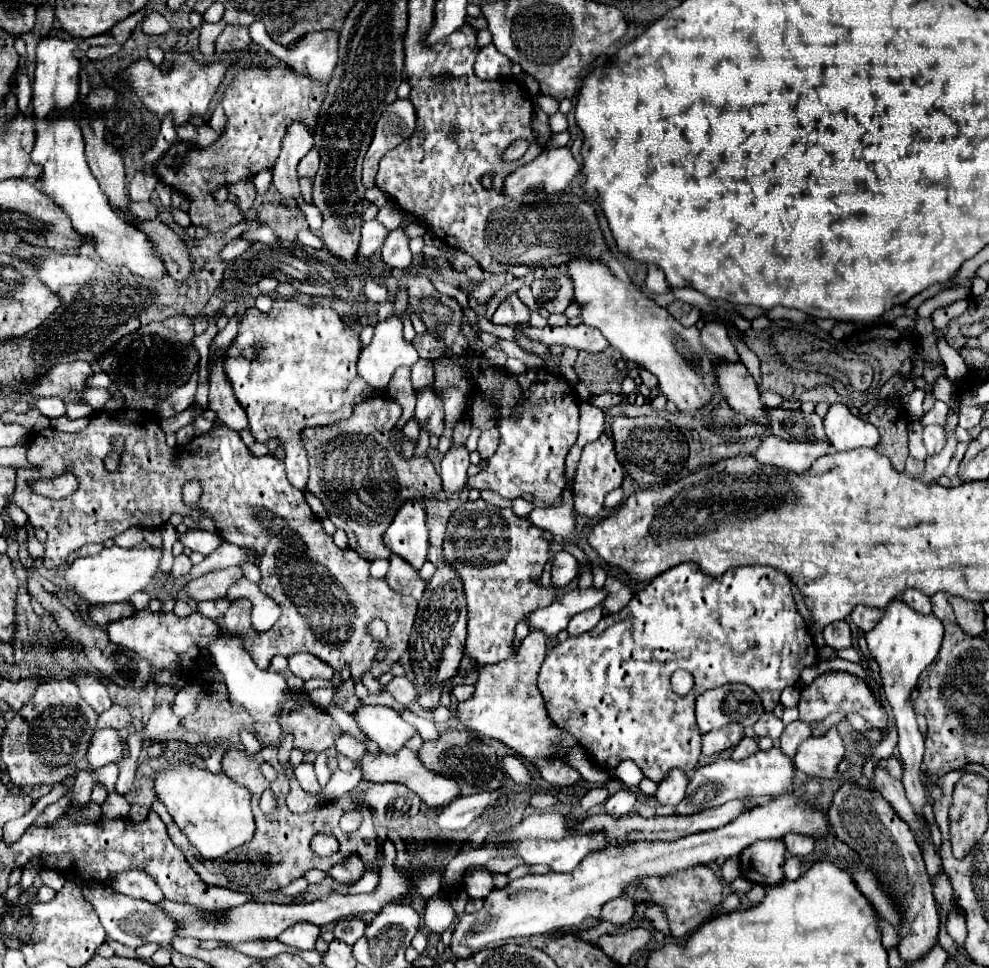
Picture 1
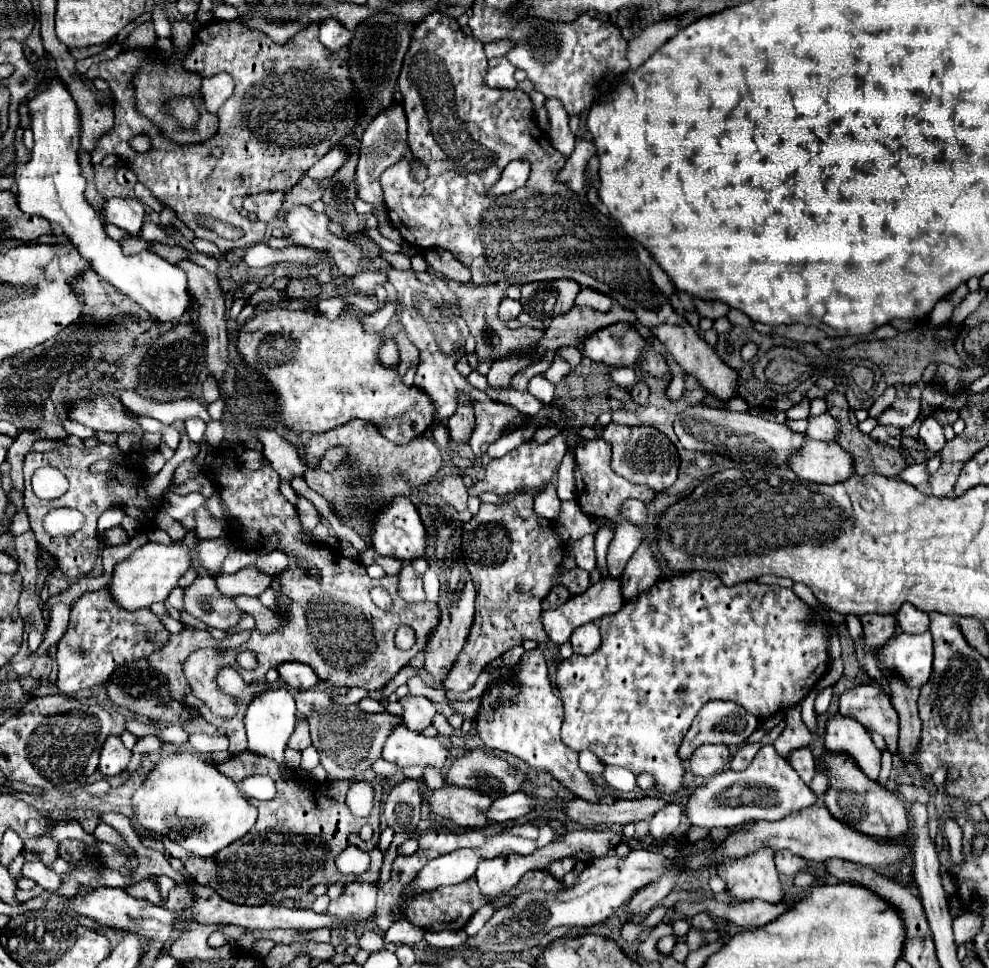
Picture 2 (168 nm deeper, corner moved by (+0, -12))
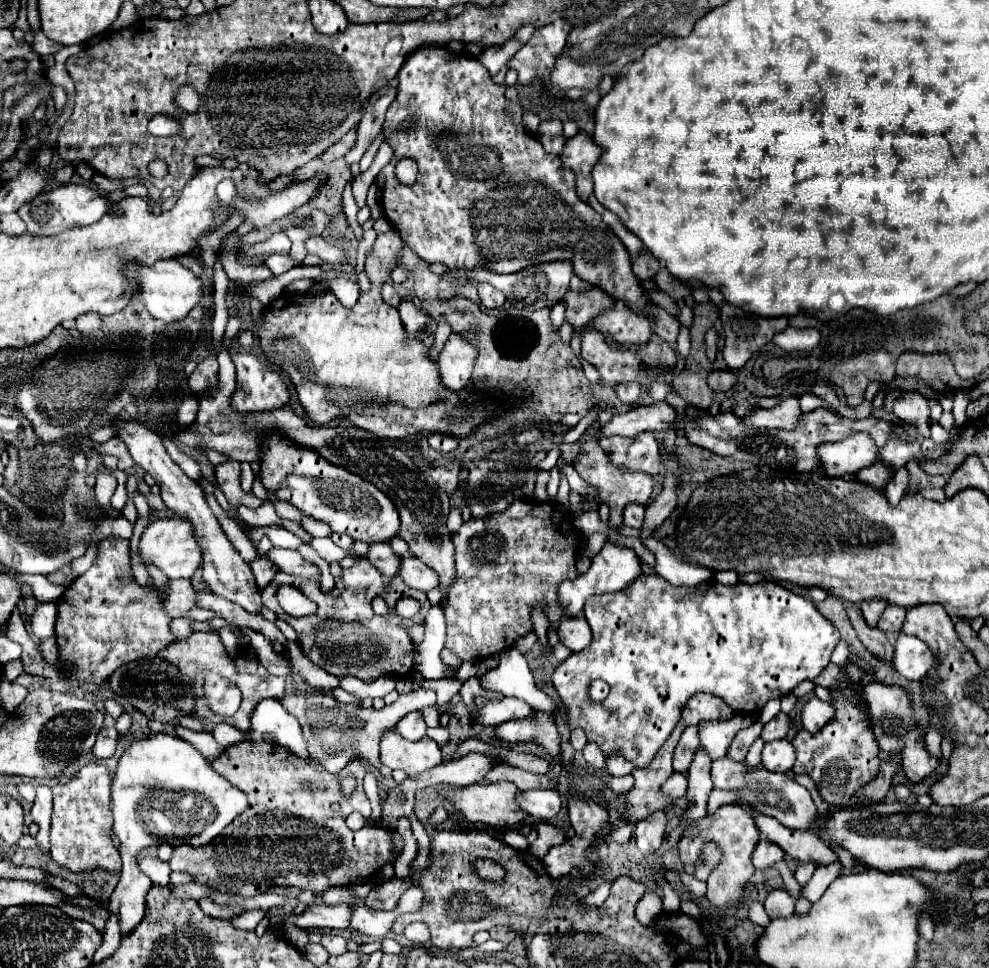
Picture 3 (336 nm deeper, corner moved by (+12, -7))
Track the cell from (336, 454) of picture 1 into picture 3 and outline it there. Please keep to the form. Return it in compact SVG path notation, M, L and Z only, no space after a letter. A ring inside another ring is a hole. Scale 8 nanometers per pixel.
M374 543L370 546L366 559L382 573L382 575L396 575L396 567L400 567L400 559L398 555L394 555L394 551L389 543Z

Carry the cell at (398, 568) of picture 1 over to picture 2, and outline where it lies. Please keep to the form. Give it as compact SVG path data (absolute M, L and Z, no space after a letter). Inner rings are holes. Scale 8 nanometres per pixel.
M404 564L400 570L400 584L398 594L406 602L424 602L424 586L422 586L422 574L418 574L410 564Z

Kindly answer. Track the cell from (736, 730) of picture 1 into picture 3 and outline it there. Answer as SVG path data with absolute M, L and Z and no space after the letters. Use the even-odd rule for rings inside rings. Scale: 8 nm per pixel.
M686 727L686 731L682 733L676 751L674 751L674 771L676 773L684 773L688 771L696 751L700 749L700 737L698 737L698 727Z

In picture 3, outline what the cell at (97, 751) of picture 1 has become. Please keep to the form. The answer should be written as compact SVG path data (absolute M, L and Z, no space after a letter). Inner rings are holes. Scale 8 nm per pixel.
M108 727L108 729L102 729L98 733L98 739L96 739L96 745L92 749L92 755L102 761L102 759L108 759L114 755L116 751L116 743L118 743L118 733L116 733L116 727Z

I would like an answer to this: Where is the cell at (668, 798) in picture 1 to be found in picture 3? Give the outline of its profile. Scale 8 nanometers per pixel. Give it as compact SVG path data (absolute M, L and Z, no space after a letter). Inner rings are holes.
M654 811L650 817L646 817L642 823L636 825L636 847L640 851L656 851L662 845L664 833L666 833L668 815L664 811Z

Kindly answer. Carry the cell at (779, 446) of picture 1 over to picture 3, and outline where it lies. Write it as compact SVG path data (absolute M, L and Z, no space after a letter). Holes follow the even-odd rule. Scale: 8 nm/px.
M856 433L838 443L822 443L818 447L818 471L828 477L850 479L876 461L876 451L878 447L866 433Z

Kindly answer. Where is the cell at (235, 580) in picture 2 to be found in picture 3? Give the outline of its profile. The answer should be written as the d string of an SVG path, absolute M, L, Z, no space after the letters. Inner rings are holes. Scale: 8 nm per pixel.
M266 557L254 559L254 561L250 563L250 569L252 569L252 573L254 573L254 579L256 579L256 587L258 587L258 589L264 589L264 587L274 579L274 575L278 573L276 565L274 565L272 561L268 561Z

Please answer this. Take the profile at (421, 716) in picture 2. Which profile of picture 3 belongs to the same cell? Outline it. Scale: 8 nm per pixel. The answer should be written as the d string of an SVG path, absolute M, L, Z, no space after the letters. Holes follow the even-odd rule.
M410 711L408 715L404 715L398 723L396 723L396 731L410 739L410 741L416 741L420 737L424 737L426 733L426 723L424 723L424 717L420 711Z

